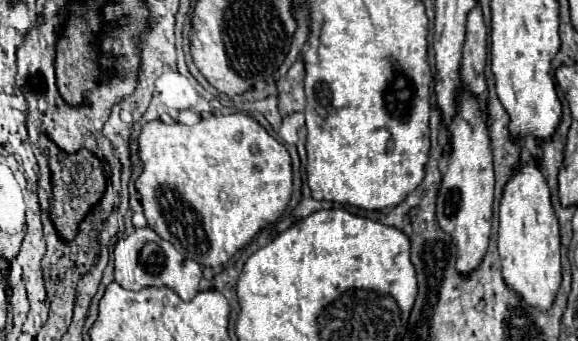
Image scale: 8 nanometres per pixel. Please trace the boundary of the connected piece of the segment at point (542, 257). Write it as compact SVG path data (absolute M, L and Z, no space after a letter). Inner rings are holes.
M525 164L507 182L499 206L499 254L505 284L525 300L525 304L547 312L561 286L559 262L559 222L551 208L551 194L537 164Z

